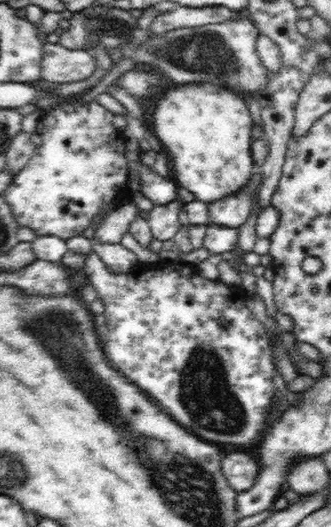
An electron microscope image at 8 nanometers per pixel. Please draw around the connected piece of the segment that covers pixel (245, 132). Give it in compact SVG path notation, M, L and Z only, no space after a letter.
M170 83L158 96L152 115L154 136L160 140L163 150L173 158L172 179L179 187L192 192L195 200L209 204L240 191L249 182L257 167L250 149L254 124L246 102L233 89L213 83Z

